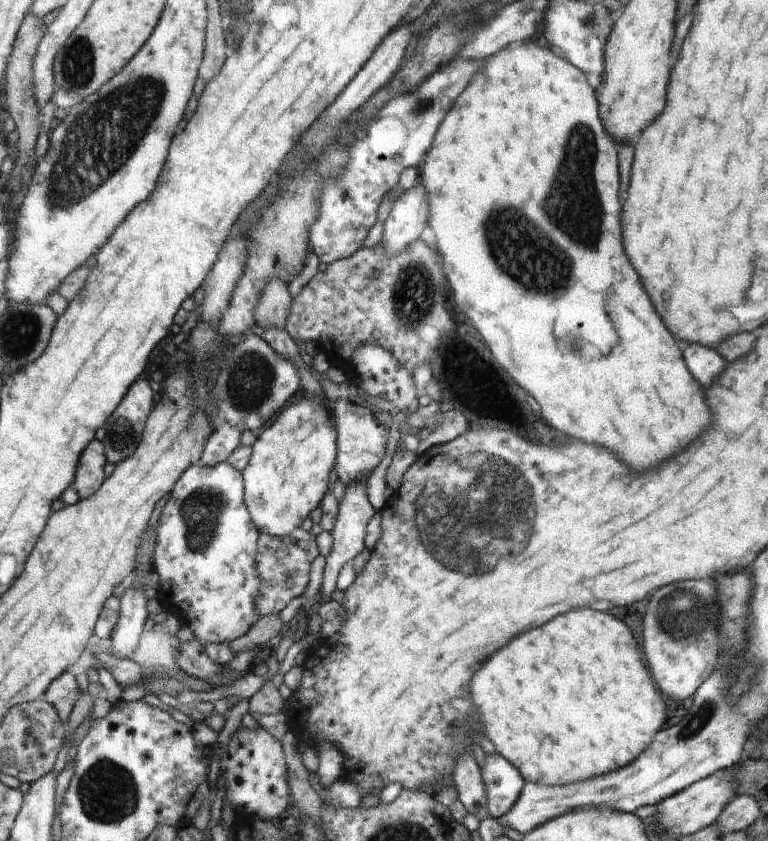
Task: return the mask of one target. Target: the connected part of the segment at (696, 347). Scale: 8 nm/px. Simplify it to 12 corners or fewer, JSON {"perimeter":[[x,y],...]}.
{"perimeter":[[682,345],[685,364],[694,378],[710,386],[727,362],[714,348]]}

